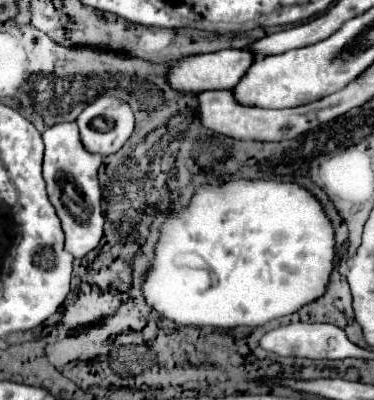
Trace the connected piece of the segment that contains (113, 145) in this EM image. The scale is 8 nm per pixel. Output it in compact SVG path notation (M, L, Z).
M100 96L84 108L76 120L86 150L102 156L118 152L134 130L134 112L128 102Z

